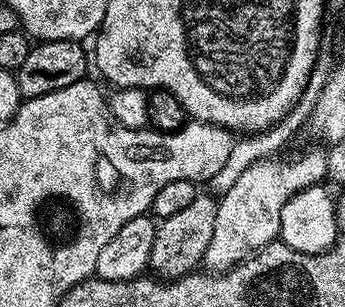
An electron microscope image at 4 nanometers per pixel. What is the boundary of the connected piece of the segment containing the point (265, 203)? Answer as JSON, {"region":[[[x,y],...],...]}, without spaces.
{"region":[[[323,147],[320,148],[312,148],[309,152],[302,153],[297,160],[280,160],[281,158],[261,160],[259,164],[250,166],[250,170],[241,174],[238,182],[230,186],[230,190],[222,193],[218,200],[218,218],[214,218],[214,235],[210,237],[210,246],[206,246],[206,254],[202,261],[207,271],[225,272],[227,268],[241,264],[253,252],[279,237],[282,206],[286,206],[288,197],[298,194],[312,184],[321,183],[328,175],[328,154]]]}

